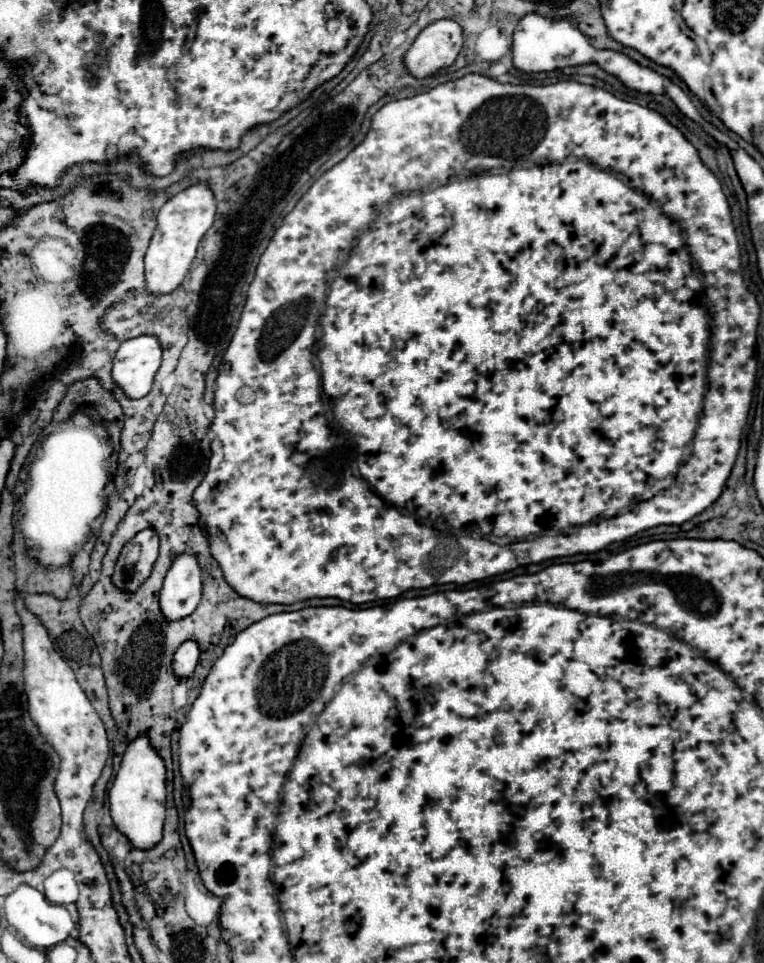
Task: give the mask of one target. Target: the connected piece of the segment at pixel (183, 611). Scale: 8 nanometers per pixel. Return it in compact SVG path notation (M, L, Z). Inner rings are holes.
M178 554L166 574L160 608L168 620L192 614L202 596L202 570L194 554Z

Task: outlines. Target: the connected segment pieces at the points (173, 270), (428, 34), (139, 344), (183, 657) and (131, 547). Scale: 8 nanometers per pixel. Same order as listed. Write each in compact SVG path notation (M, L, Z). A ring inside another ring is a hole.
M198 180L186 190L180 190L158 210L158 226L154 230L150 248L144 258L148 292L166 294L166 292L176 290L182 284L196 256L198 244L202 236L210 230L210 226L214 224L214 218L216 218L216 198L210 184L204 180Z
M438 20L426 26L408 54L404 66L414 78L428 78L454 64L462 48L462 30L454 20Z
M144 334L120 344L112 376L128 398L142 398L150 392L154 376L160 368L162 346L156 336Z
M188 640L188 642L182 642L180 648L176 650L174 654L174 662L172 662L172 668L174 668L174 674L178 678L188 678L196 664L198 664L198 658L200 658L200 648L198 648L198 642L194 640Z
M152 528L136 534L120 552L112 582L122 590L136 592L136 588L152 572L152 566L158 558L158 544L160 538L156 538L156 530Z

